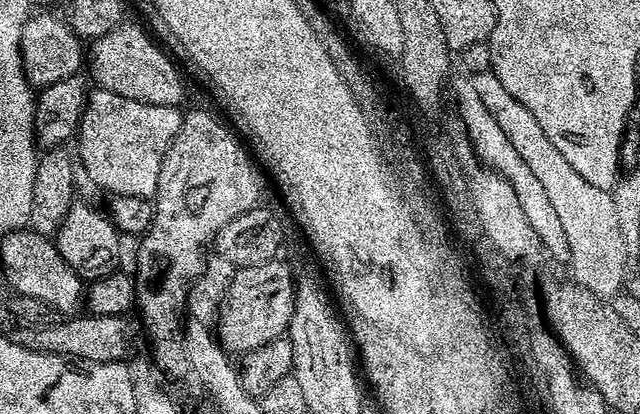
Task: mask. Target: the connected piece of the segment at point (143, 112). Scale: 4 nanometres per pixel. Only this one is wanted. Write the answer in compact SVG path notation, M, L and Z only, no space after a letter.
M103 92L93 103L84 136L86 165L106 189L131 201L157 202L166 188L170 155L184 139L190 117L180 109L154 109Z

